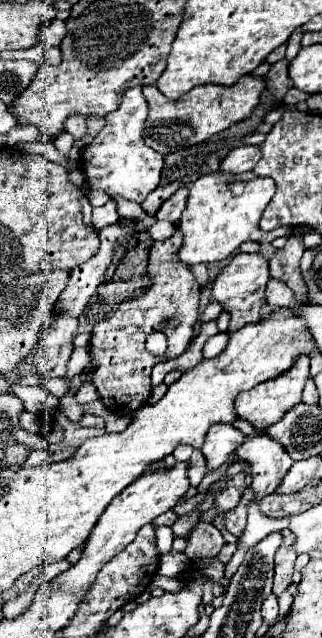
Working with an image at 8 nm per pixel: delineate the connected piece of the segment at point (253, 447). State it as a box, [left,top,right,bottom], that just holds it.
[235,433,293,499]

